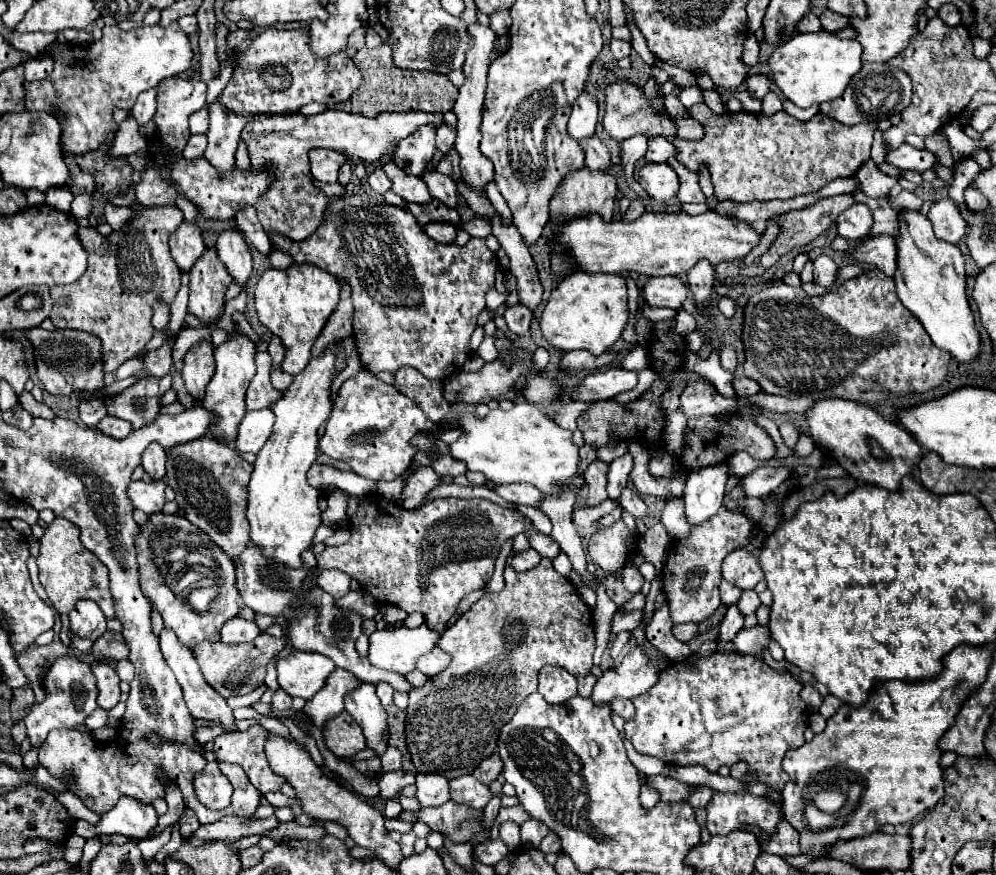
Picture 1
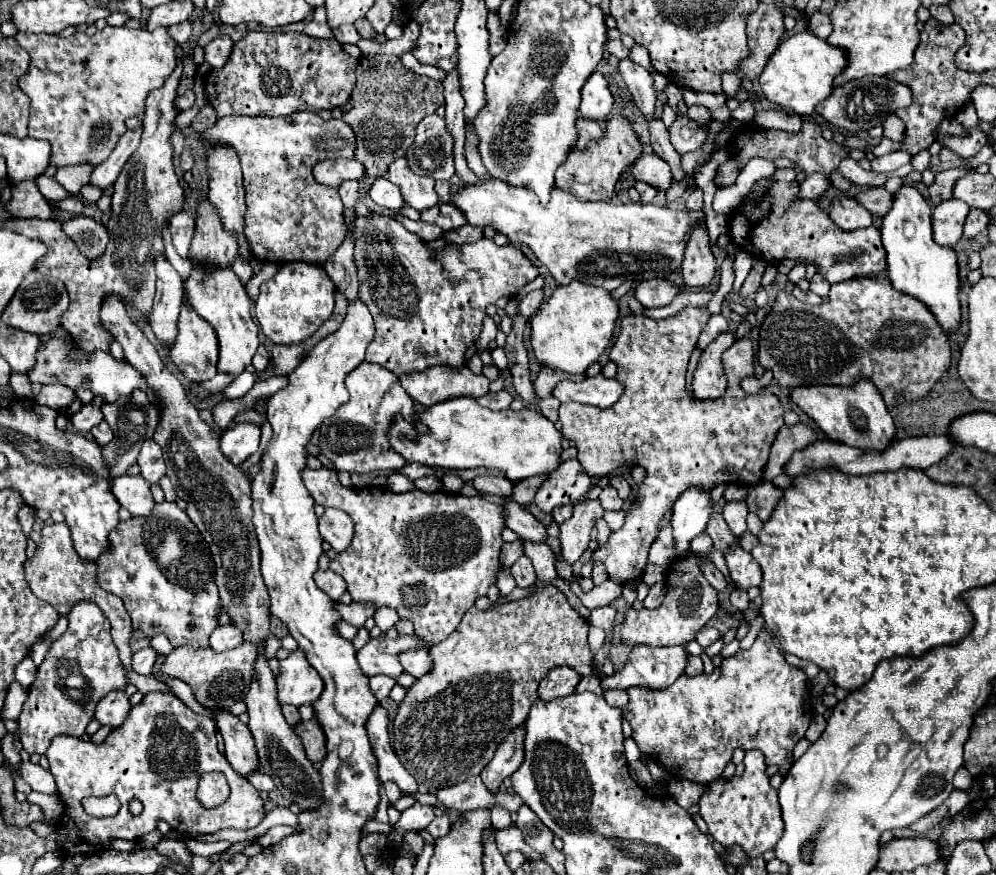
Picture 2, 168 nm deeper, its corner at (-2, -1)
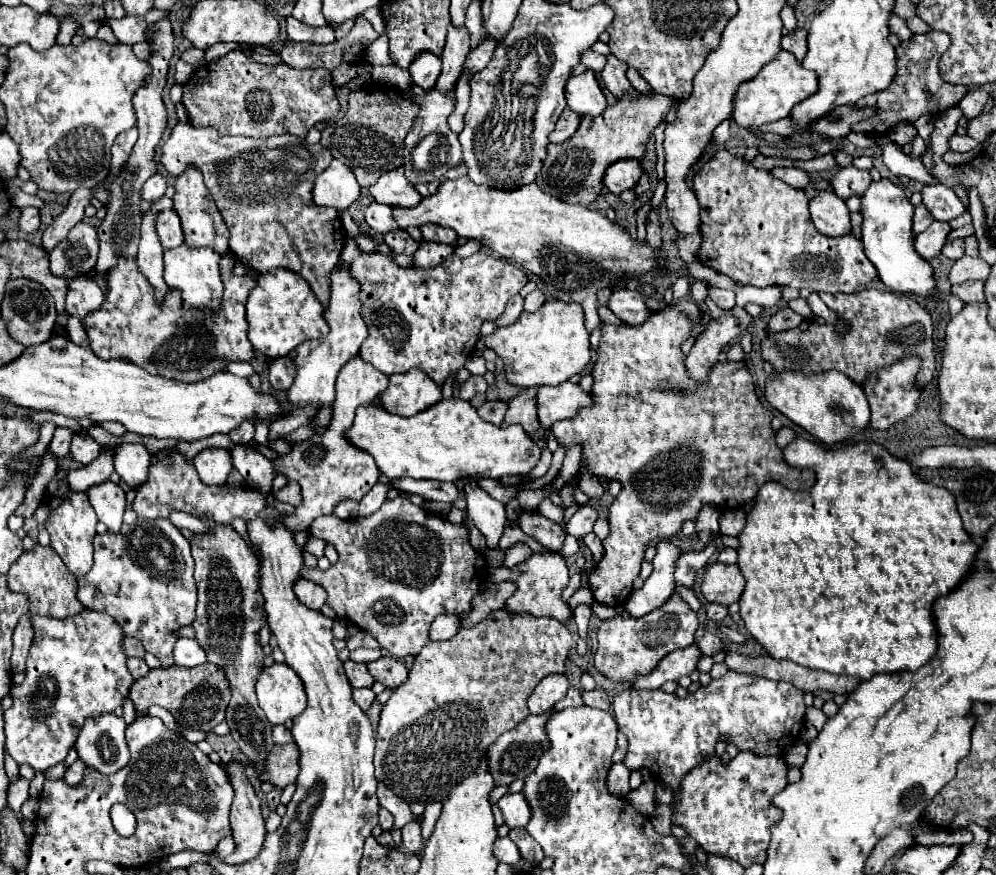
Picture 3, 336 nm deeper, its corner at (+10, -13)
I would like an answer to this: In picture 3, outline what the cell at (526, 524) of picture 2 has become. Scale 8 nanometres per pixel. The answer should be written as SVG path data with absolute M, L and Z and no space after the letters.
M475 480L465 484L465 494L467 494L467 514L469 520L479 528L479 532L485 536L489 548L497 548L499 538L503 536L507 516L505 516L505 506L491 498L487 492L477 488Z

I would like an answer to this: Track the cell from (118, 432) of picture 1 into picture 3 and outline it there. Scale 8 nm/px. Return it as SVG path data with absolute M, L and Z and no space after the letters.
M75 434L71 442L71 454L79 464L89 464L99 454L99 444L89 434Z

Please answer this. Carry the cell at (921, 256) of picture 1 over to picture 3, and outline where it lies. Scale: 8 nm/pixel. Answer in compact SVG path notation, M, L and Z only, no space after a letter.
M889 180L873 182L863 194L863 244L865 254L873 262L879 272L881 282L899 294L917 294L917 296L933 296L937 292L937 282L933 276L933 268L927 260L923 260L915 250L915 234L913 234L913 204L909 202L905 190Z

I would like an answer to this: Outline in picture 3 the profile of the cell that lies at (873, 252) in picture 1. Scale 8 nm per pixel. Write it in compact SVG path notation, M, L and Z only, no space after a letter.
M719 150L713 154L713 158L709 158L701 170L693 176L693 192L697 194L697 200L701 204L701 236L703 236L703 244L699 248L699 260L713 268L715 272L719 274L725 274L729 278L733 278L735 282L741 282L741 284L753 284L753 286L759 286L759 288L765 288L765 286L791 286L791 288L807 288L811 292L829 292L829 294L837 294L837 292L843 292L843 294L851 294L851 292L857 292L859 288L863 288L865 284L869 284L877 272L875 272L875 266L867 260L865 252L863 252L863 242L859 238L855 238L853 234L847 234L847 236L841 236L841 238L829 238L829 236L823 236L815 230L815 224L809 216L809 200L805 196L803 190L797 190L789 184L785 184L783 180L777 180L771 172L767 170L757 170L753 166L747 166L743 164L743 158L741 156L733 156L731 152L727 150Z

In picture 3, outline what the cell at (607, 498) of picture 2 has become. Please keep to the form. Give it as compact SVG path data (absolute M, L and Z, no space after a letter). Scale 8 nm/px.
M585 504L567 522L567 532L573 534L573 536L577 536L577 538L581 538L581 536L593 532L593 526L595 526L597 518L599 518L597 508L591 506L591 504Z

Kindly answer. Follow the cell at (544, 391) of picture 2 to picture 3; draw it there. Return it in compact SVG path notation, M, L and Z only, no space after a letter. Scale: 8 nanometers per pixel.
M525 388L525 390L521 390L521 392L509 402L509 410L507 410L507 414L505 414L503 426L521 424L527 434L535 434L535 432L541 428L539 418L537 418L535 400L537 400L537 388Z

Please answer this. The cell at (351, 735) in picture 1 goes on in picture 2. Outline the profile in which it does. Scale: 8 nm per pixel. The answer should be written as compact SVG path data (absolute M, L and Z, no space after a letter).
M311 718L307 722L299 722L295 726L295 734L299 736L299 740L305 748L305 756L311 762L321 762L325 758L325 736L315 718Z

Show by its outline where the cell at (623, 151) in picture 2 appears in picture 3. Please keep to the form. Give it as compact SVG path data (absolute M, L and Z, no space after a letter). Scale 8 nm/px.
M653 94L651 98L641 96L639 100L631 100L625 96L615 106L605 108L603 114L581 118L579 132L575 132L575 136L571 136L567 144L549 144L543 172L535 182L539 184L539 188L543 188L543 192L557 196L563 202L573 202L581 206L593 204L603 190L605 170L617 160L639 160L645 152L649 134L665 118L673 104L675 102L663 94Z

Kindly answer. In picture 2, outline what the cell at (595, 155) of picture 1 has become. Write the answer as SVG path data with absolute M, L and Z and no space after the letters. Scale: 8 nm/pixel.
M579 118L577 120L577 130L579 130L579 140L577 140L579 148L585 148L587 140L597 140L597 138L603 136L603 128L601 128L601 124L597 120Z

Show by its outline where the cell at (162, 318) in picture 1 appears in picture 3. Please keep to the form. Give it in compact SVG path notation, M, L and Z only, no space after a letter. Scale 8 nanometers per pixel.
M163 196L155 200L151 206L151 212L145 214L141 222L141 242L139 242L139 254L137 254L137 266L153 286L157 302L165 300L165 296L169 294L169 288L163 280L163 248L155 232L155 214L167 208L173 208L173 202Z

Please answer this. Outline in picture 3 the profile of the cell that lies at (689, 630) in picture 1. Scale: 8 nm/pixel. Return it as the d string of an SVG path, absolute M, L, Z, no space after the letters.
M705 634L703 638L699 638L697 642L697 648L701 650L701 654L705 654L705 656L713 656L713 654L717 654L719 650L723 650L723 640L717 636L717 634Z

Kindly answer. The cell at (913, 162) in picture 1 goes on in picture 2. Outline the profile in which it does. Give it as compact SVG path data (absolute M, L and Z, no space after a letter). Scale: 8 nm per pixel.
M899 150L899 152L891 152L891 154L885 154L885 156L879 156L879 158L871 160L871 170L891 174L891 172L895 172L897 168L901 168L907 162L911 162L911 154Z

